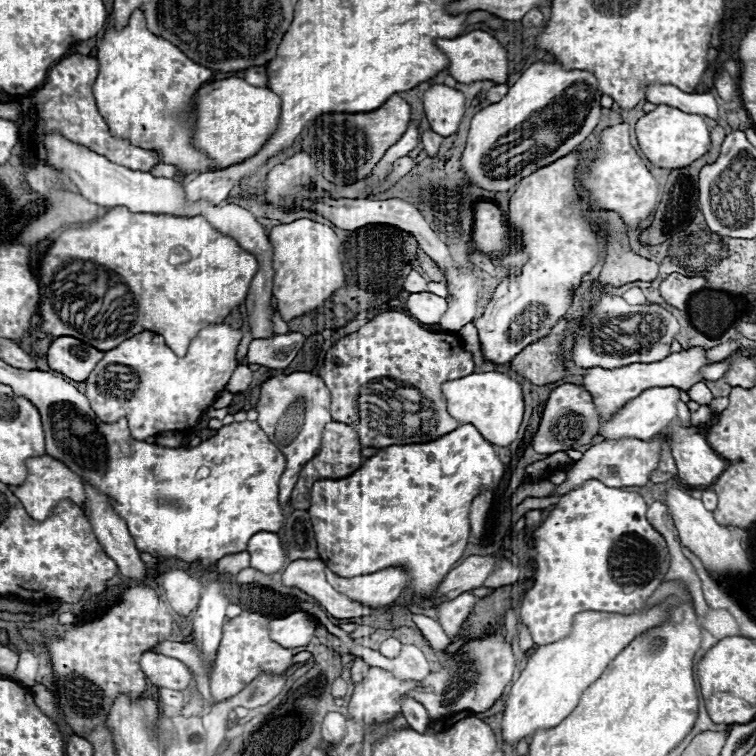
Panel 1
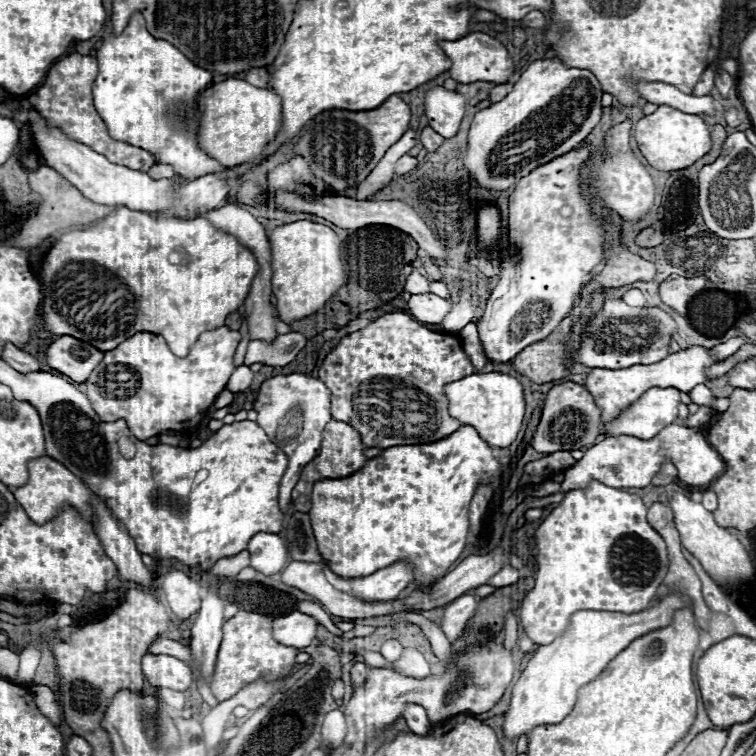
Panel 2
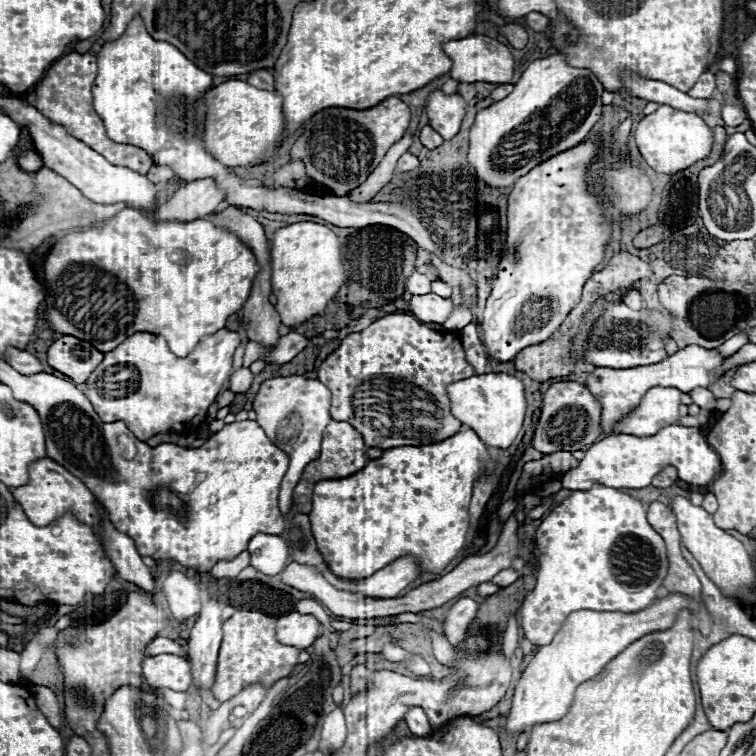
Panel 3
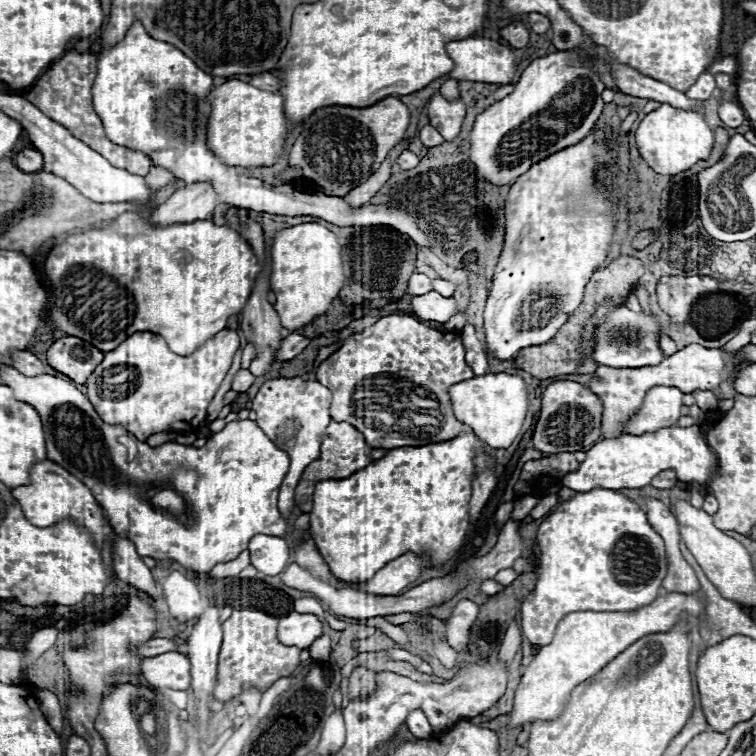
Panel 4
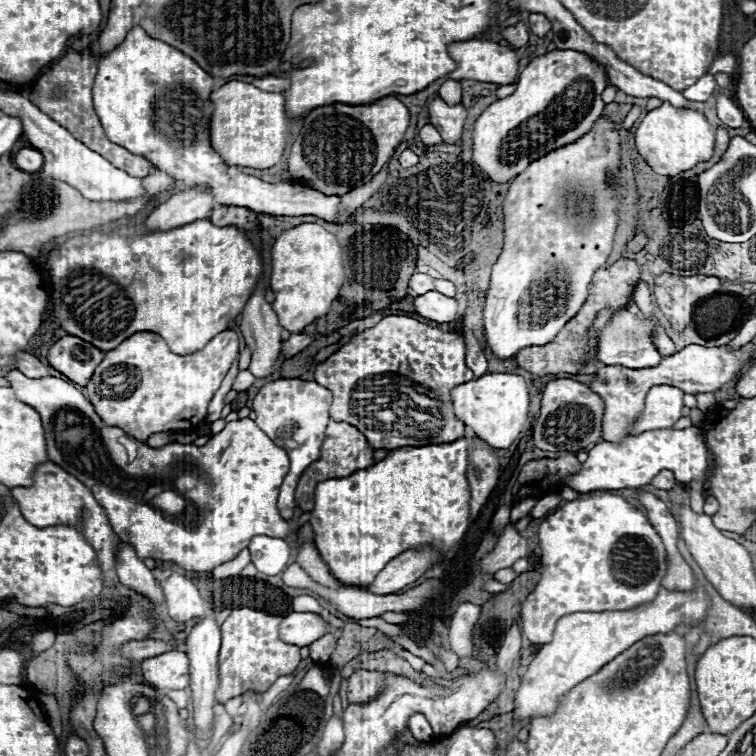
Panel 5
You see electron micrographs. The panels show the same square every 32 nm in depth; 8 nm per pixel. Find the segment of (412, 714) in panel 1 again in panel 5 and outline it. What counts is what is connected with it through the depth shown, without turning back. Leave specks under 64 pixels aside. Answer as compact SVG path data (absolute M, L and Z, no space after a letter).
M414 714L410 718L410 724L408 724L410 732L414 734L414 738L418 742L430 742L432 740L432 728L428 724L428 720L422 716L422 714Z

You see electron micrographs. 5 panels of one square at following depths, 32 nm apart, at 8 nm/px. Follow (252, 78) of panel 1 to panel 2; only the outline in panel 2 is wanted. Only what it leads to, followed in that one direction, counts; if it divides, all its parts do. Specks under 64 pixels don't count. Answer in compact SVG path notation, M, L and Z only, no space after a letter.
M252 68L252 70L248 72L246 80L248 80L252 86L272 90L272 84L270 84L270 74L266 72L266 68Z

